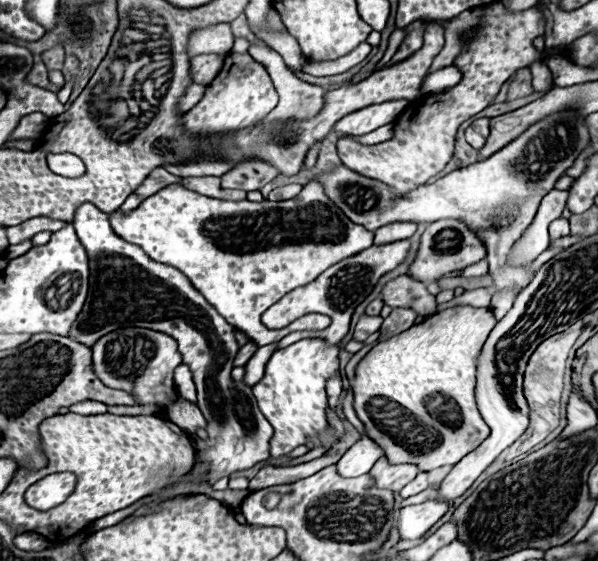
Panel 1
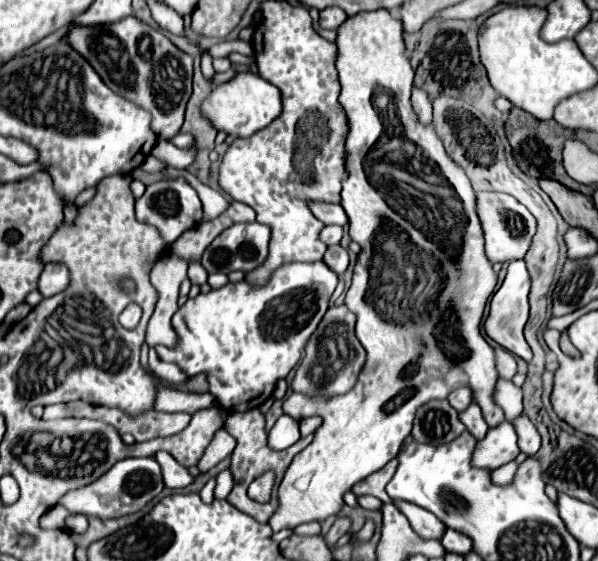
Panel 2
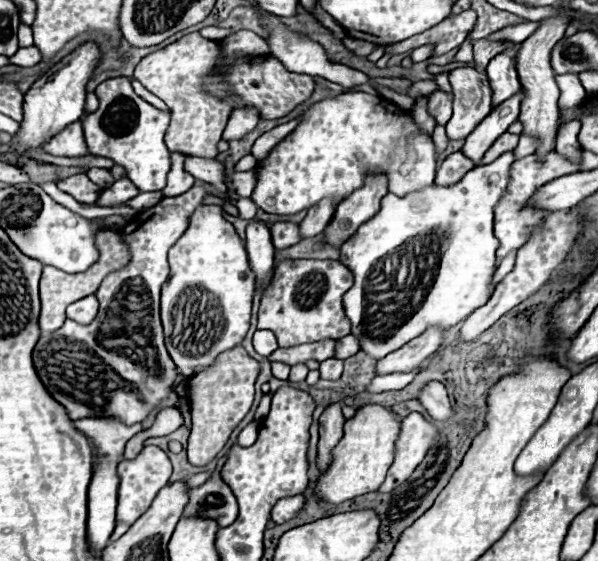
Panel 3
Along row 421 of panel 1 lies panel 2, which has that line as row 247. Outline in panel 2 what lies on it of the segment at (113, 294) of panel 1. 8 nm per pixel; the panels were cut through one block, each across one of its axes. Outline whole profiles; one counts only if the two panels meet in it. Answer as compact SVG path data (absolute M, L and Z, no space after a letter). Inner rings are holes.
M238 222L238 224L232 224L222 234L218 234L210 242L210 246L204 250L202 266L206 268L206 272L222 272L222 274L228 274L232 270L250 272L258 264L262 264L262 260L266 258L268 240L270 240L270 228L266 224L260 224L260 222Z

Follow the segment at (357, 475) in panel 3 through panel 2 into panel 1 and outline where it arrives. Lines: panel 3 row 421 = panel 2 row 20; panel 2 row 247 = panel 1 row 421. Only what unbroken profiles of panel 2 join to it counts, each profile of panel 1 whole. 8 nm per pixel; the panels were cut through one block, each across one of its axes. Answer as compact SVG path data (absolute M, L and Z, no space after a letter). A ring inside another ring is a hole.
M446 308L390 340L378 342L360 360L354 378L354 410L364 426L368 414L376 424L376 430L386 434L366 432L382 446L390 464L416 464L422 472L448 464L454 466L484 442L490 428L476 408L476 358L494 326L496 318L490 308ZM374 396L384 396L382 400L386 404L380 408Z

